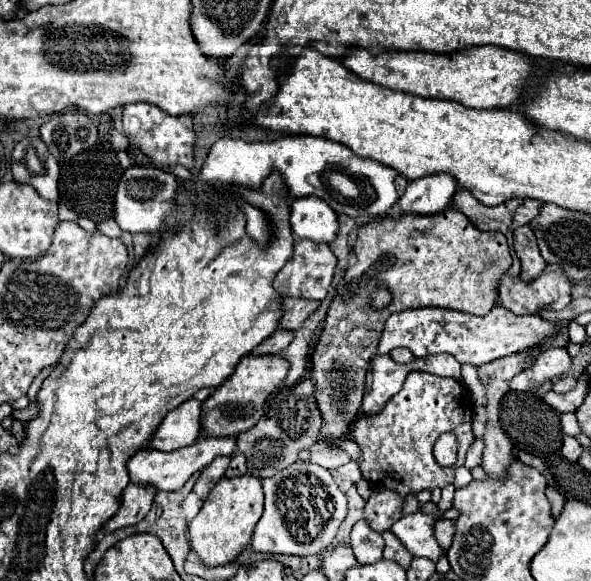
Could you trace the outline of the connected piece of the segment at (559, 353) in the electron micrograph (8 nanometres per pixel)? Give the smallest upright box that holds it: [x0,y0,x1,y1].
[510,347,572,391]

